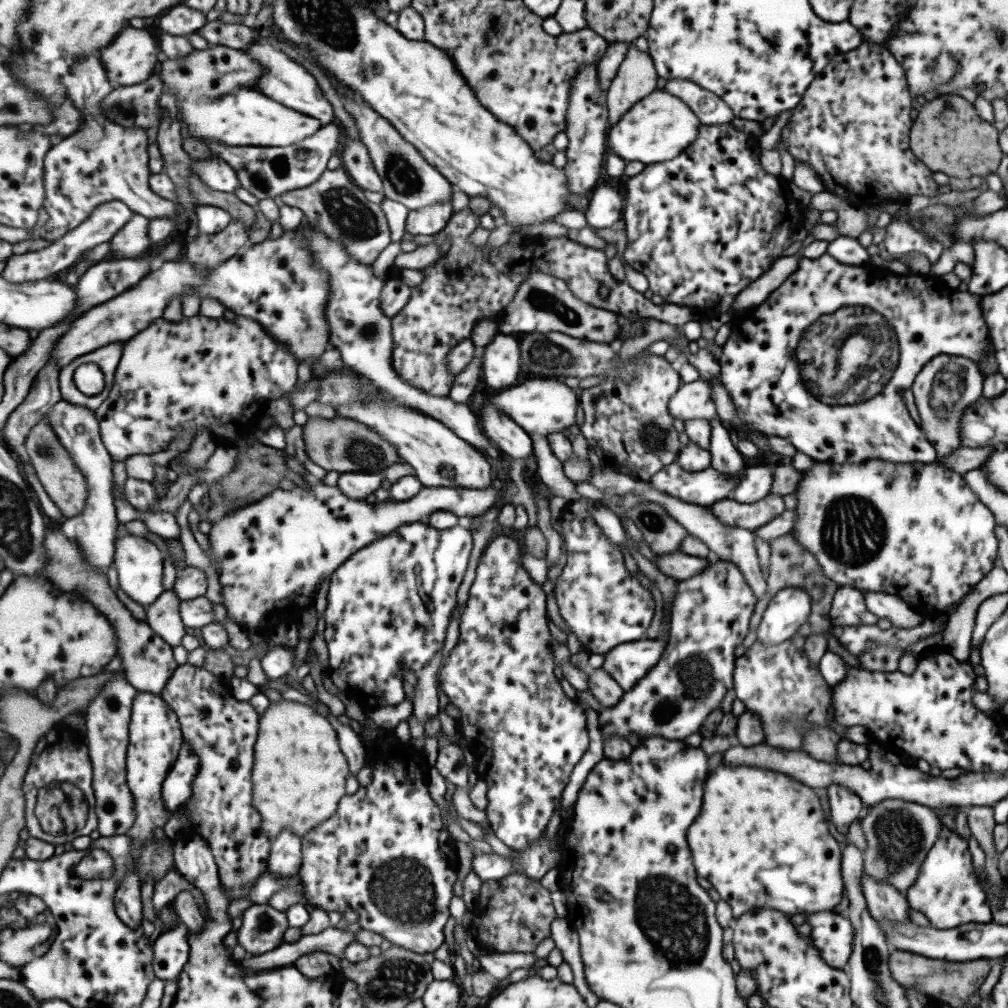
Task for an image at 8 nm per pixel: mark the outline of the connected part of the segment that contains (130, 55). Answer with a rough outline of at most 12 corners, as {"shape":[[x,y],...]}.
{"shape":[[127,28],[101,56],[111,82],[153,76],[159,44]]}

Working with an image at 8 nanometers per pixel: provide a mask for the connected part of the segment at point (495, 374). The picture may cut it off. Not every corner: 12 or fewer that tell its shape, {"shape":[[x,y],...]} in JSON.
{"shape":[[497,332],[483,350],[483,385],[498,391],[526,375],[517,335]]}

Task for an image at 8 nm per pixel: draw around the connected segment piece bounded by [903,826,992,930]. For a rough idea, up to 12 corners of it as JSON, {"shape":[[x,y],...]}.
{"shape":[[941,826],[903,894],[939,930],[992,920],[967,841]]}

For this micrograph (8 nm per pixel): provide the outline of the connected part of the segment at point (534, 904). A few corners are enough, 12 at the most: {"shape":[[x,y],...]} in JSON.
{"shape":[[481,881],[469,931],[489,953],[533,953],[554,911],[539,881]]}

